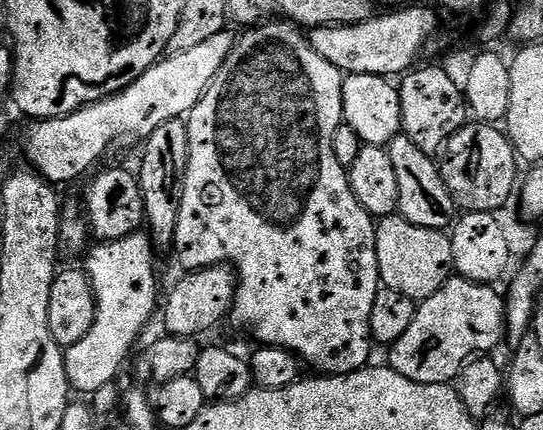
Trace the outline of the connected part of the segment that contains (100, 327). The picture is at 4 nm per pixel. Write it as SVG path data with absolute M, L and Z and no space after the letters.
M138 232L120 238L114 242L101 242L94 245L88 251L89 259L83 263L83 269L89 275L89 282L93 285L97 307L95 308L95 324L91 324L91 332L79 340L79 344L68 347L65 350L65 367L67 368L67 380L78 395L92 396L103 388L103 384L117 382L117 373L125 366L133 345L141 338L145 325L153 318L153 313L158 313L159 298L157 302L157 258L152 237L148 233Z

